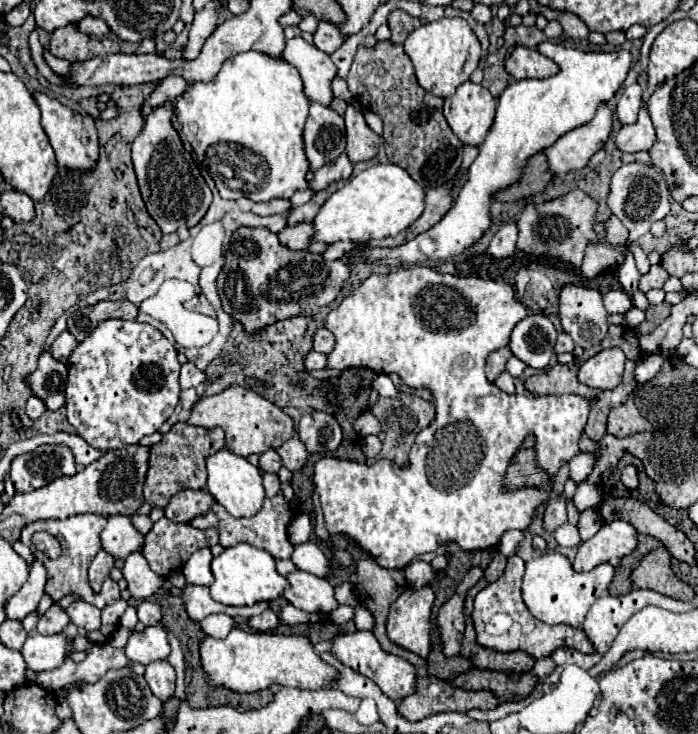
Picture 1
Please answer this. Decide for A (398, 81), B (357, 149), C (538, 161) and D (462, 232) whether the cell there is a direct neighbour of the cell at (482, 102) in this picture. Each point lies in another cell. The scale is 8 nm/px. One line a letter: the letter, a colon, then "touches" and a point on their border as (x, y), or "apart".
A: touches (449, 124)
B: apart
C: apart
D: touches (491, 124)

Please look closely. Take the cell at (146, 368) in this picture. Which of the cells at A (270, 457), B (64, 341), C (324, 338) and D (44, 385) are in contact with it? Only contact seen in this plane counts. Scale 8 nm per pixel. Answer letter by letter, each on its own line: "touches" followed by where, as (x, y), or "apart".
A: apart
B: touches (70, 353)
C: apart
D: touches (66, 385)

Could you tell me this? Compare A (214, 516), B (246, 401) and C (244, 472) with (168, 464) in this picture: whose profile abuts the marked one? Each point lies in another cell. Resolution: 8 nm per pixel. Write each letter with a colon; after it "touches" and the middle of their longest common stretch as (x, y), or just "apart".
A: apart
B: touches (210, 427)
C: touches (205, 464)

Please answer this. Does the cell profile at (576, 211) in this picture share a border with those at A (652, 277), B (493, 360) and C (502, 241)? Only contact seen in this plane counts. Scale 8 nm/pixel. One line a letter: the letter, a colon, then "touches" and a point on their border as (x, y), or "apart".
A: apart
B: apart
C: touches (518, 234)

